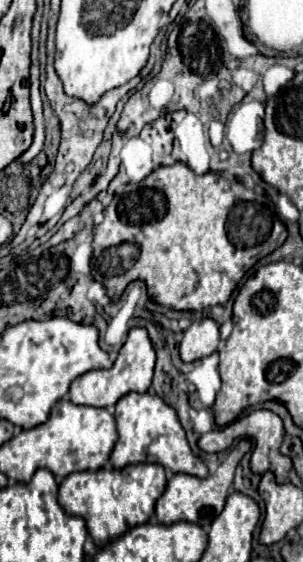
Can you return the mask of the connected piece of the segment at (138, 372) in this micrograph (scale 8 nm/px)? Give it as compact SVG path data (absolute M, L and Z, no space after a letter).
M134 327L128 333L126 343L122 345L122 349L118 351L118 357L114 361L114 365L110 369L98 369L98 371L88 371L80 377L76 377L70 385L70 401L76 405L92 405L92 407L114 407L116 401L130 393L146 393L150 383L152 383L152 375L154 375L154 347L152 341L148 337L148 331L144 327Z

